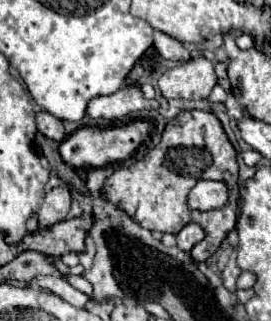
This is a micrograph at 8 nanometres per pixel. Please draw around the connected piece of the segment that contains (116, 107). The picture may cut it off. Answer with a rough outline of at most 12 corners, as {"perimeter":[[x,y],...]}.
{"perimeter":[[141,85],[91,99],[87,115],[113,121],[139,109],[157,109]]}

